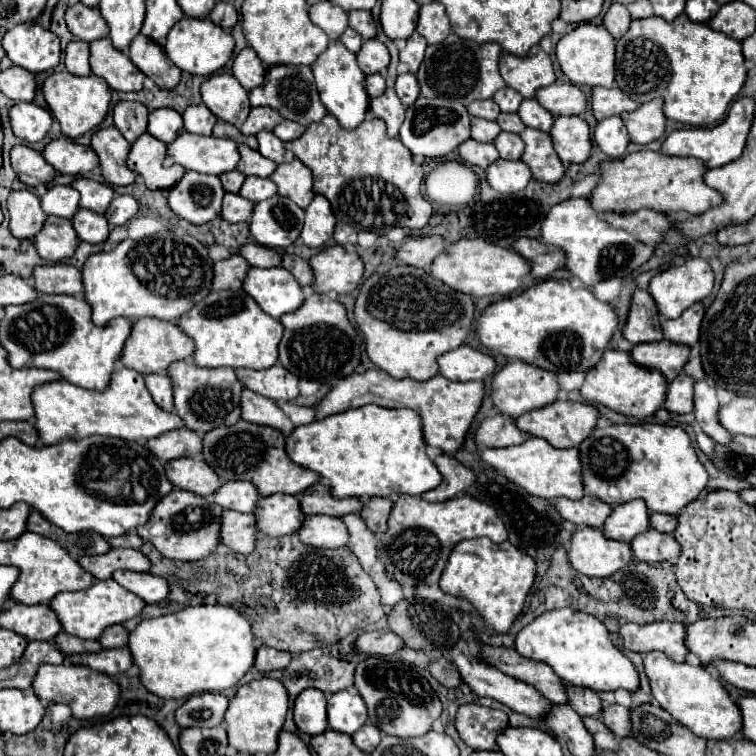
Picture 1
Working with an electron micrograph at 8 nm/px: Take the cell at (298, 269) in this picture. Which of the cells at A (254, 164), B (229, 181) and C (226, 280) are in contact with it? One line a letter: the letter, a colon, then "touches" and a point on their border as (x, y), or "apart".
A: apart
B: apart
C: apart

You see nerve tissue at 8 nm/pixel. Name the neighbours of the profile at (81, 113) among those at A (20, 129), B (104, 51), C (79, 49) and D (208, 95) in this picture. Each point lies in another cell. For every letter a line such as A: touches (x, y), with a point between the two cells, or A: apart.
A: touches (51, 115)
B: touches (104, 80)
C: touches (78, 75)
D: apart

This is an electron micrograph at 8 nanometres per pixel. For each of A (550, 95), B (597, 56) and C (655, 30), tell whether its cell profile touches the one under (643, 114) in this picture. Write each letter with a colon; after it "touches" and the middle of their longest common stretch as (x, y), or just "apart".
A: apart
B: apart
C: touches (663, 105)

